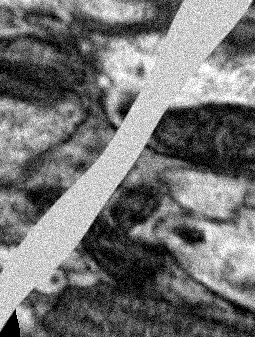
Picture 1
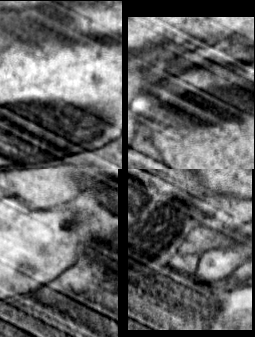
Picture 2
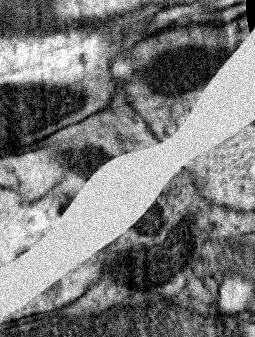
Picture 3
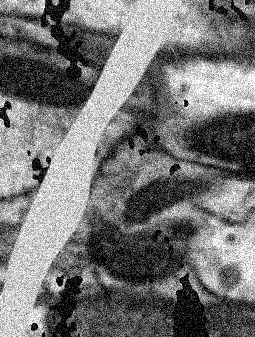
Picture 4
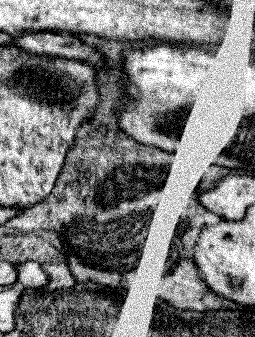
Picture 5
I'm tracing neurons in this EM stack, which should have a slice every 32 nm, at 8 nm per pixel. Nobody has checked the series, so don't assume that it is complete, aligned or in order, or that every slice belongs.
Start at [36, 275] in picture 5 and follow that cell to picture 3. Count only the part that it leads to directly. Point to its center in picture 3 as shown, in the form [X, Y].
[235, 296]

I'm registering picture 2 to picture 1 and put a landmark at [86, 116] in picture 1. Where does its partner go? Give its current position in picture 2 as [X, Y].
[153, 140]

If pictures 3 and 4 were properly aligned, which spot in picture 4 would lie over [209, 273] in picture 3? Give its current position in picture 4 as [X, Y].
[73, 264]

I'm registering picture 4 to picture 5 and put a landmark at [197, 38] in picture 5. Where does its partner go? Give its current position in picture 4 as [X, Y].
[229, 51]

